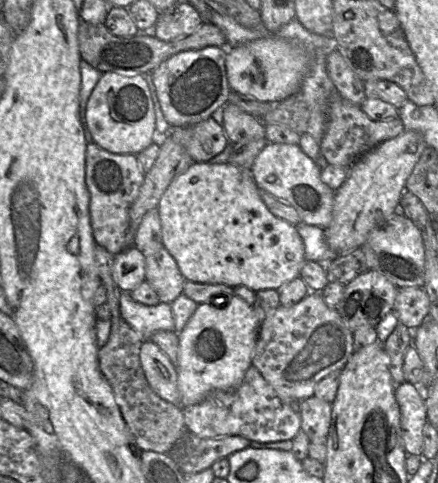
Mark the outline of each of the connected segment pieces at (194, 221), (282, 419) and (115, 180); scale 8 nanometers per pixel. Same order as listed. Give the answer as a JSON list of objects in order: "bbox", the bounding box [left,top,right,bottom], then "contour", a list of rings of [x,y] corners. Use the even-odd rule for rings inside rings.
[{"bbox":[160,162,306,292],"contour":[[[194,162],[179,174],[162,195],[160,217],[162,245],[171,254],[186,281],[246,286],[257,292],[281,289],[299,277],[306,260],[297,227],[273,215],[263,202],[250,171],[231,163]]]},{"bbox":[183,365,300,442],"contour":[[[253,365],[243,382],[232,390],[214,390],[201,402],[183,408],[189,433],[199,438],[243,436],[251,442],[293,440],[300,431],[300,404],[295,398],[282,398]]]},{"bbox":[85,141,145,255],"contour":[[[93,141],[87,144],[85,153],[85,184],[89,192],[89,215],[94,241],[110,254],[116,255],[133,246],[136,232],[132,230],[129,211],[137,199],[145,173],[141,170],[137,155],[110,153]]]}]

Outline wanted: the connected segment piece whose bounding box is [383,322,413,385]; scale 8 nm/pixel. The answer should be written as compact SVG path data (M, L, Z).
M399 322L383 343L389 358L389 371L395 385L405 381L402 370L404 354L412 342L413 331Z

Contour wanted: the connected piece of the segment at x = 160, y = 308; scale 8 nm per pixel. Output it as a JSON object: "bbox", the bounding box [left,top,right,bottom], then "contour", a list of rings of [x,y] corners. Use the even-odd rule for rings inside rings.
{"bbox":[120,292,175,339],"contour":[[[121,292],[120,313],[122,318],[137,331],[142,339],[151,339],[157,331],[174,331],[175,322],[171,304],[159,302],[147,306],[132,299],[129,292]]]}

